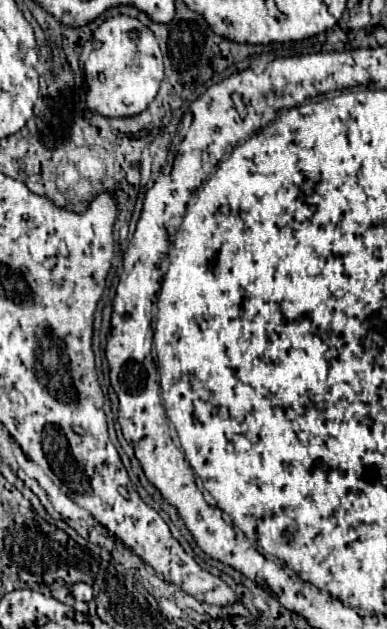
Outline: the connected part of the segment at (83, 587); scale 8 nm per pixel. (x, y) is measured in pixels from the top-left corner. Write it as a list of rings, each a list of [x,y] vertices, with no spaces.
[[[86,582],[70,584],[70,594],[72,594],[76,600],[80,600],[80,602],[90,602],[90,600],[96,598],[94,588],[92,588],[90,584],[86,584]]]

